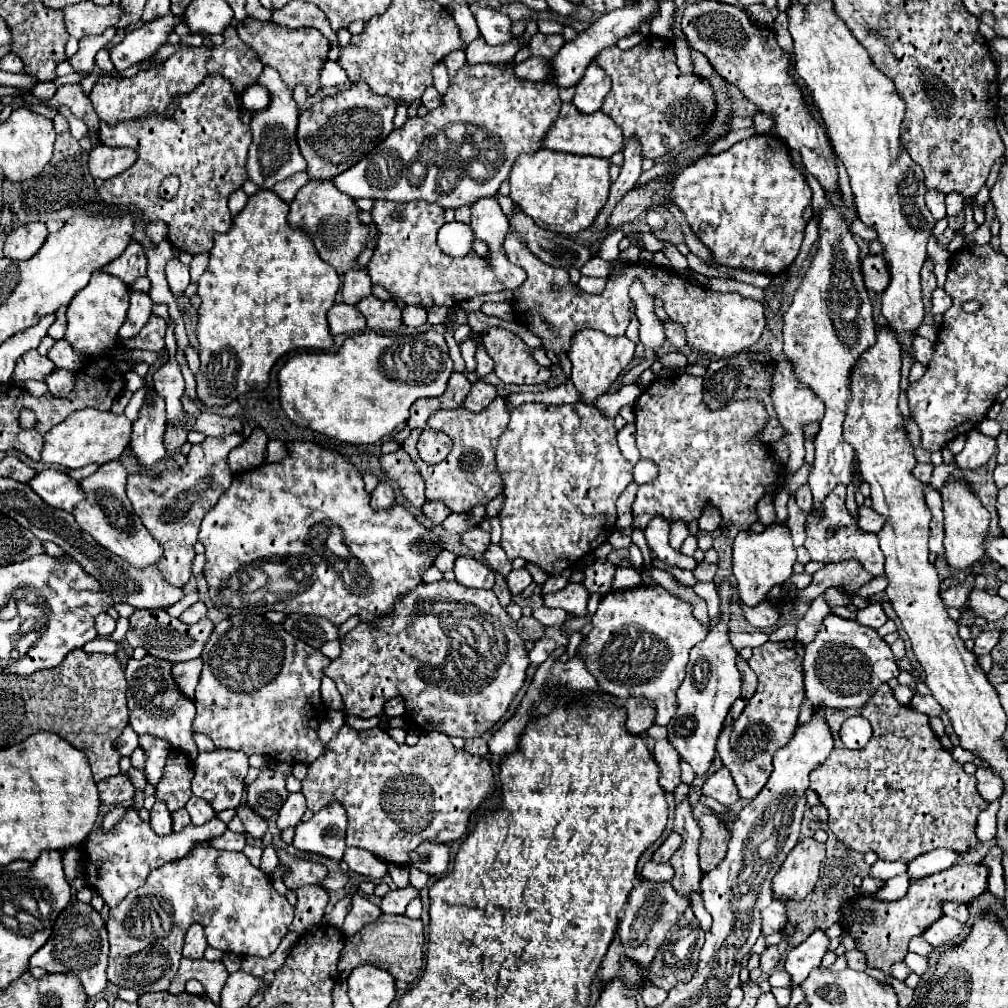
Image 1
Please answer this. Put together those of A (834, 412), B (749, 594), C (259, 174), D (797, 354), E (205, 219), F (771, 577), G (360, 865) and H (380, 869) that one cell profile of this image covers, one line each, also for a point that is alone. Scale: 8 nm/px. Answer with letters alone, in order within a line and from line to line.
A D
B F
C
E
G H

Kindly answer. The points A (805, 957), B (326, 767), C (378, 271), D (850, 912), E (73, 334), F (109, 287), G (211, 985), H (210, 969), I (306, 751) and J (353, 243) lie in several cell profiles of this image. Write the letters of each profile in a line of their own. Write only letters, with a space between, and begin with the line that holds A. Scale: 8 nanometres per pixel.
A
B
C
D
E F
G H
I
J

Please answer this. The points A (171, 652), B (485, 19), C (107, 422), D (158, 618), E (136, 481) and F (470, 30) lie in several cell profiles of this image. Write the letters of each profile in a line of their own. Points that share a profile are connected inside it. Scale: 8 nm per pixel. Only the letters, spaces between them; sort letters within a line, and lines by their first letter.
A D
B
C
E
F

